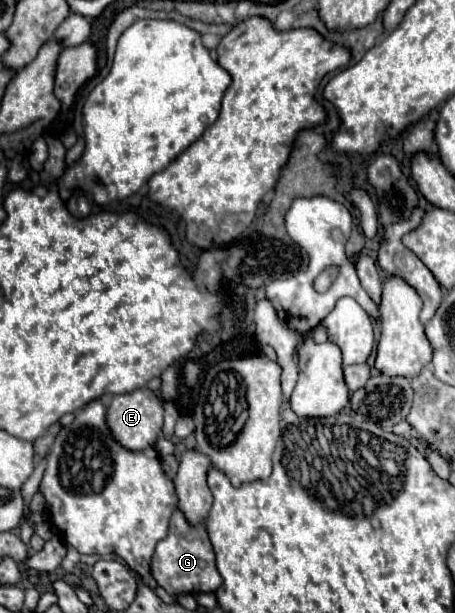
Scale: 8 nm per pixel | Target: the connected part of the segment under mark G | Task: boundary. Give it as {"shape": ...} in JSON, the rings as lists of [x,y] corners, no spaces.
{"shape":[[[175,511],[169,525],[169,535],[157,543],[157,549],[151,559],[151,575],[157,585],[167,593],[183,595],[183,593],[215,593],[221,585],[221,575],[215,567],[215,553],[211,541],[207,537],[205,525],[189,525],[181,511]]]}

